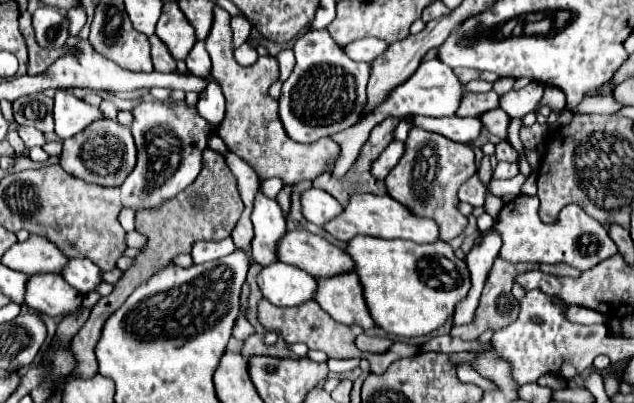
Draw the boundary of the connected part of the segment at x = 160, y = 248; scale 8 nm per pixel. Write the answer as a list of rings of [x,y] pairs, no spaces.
[[[204,150],[204,170],[200,176],[186,188],[186,192],[180,192],[180,196],[174,196],[168,200],[168,204],[162,204],[160,208],[144,208],[136,210],[136,232],[146,236],[146,244],[142,252],[134,258],[134,264],[122,274],[122,278],[114,284],[112,294],[104,296],[98,300],[98,304],[92,308],[92,314],[88,322],[80,328],[80,332],[72,338],[70,348],[74,356],[78,358],[78,366],[74,374],[82,376],[92,376],[98,372],[98,362],[94,356],[94,346],[100,338],[104,322],[114,314],[124,300],[142,284],[146,282],[152,274],[162,270],[166,264],[172,262],[174,256],[178,254],[188,254],[192,244],[198,240],[222,240],[228,238],[244,210],[244,204],[238,194],[236,186],[236,176],[230,172],[226,160],[214,152],[214,150]]]

